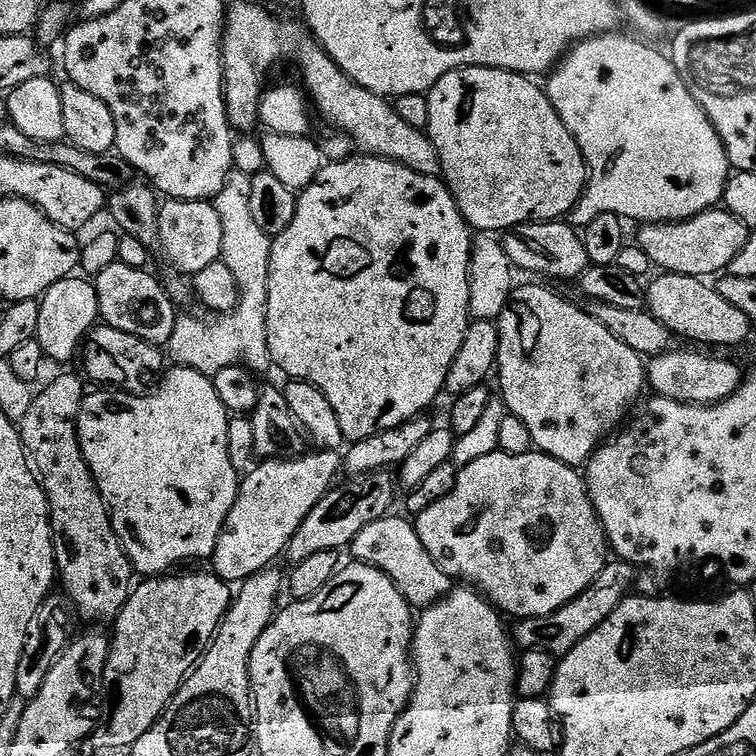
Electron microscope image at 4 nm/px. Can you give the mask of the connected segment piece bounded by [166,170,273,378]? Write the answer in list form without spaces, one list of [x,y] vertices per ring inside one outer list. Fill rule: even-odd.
[[[233,170],[214,201],[218,218],[222,220],[222,250],[220,259],[230,266],[238,284],[240,301],[233,312],[213,315],[212,320],[195,320],[192,316],[177,315],[174,334],[166,345],[166,356],[173,365],[193,368],[204,376],[216,377],[227,368],[243,366],[253,374],[273,367],[268,349],[266,314],[268,313],[268,283],[273,237],[256,225],[250,211],[252,177]]]

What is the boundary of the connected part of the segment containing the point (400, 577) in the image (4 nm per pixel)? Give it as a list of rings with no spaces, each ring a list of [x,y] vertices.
[[[397,514],[383,516],[381,520],[371,520],[354,538],[350,545],[351,559],[372,568],[382,570],[413,609],[423,610],[432,604],[437,604],[453,591],[454,581],[451,576],[442,571],[430,558],[426,546],[422,546],[422,538],[418,538],[415,523],[411,519],[403,520]]]

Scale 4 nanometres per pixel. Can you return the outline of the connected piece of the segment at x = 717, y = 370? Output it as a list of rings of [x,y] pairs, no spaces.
[[[669,350],[660,356],[653,356],[646,364],[646,384],[661,400],[673,400],[679,404],[721,404],[739,390],[742,371],[730,360],[719,360],[719,355],[704,350],[676,352]]]

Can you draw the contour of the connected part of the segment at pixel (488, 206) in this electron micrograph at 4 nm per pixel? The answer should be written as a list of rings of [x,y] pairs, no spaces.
[[[455,68],[450,74],[438,78],[431,92],[427,93],[430,122],[426,131],[428,137],[434,142],[434,150],[438,150],[440,176],[448,185],[448,192],[454,198],[460,213],[463,214],[465,224],[477,233],[503,234],[519,224],[559,221],[571,213],[572,207],[580,200],[584,187],[588,185],[588,164],[584,161],[584,155],[574,134],[570,134],[570,130],[566,130],[566,122],[558,118],[558,110],[554,110],[547,91],[536,84],[539,83],[535,79],[522,76],[518,72],[507,72],[501,68]]]

